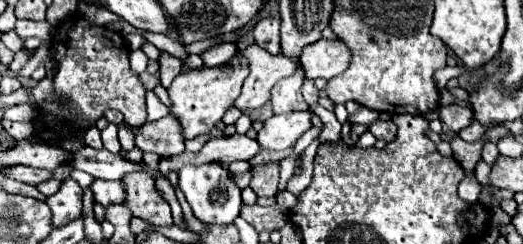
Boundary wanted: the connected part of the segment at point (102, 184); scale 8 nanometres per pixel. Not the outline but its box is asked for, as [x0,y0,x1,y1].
[91,179,125,207]

